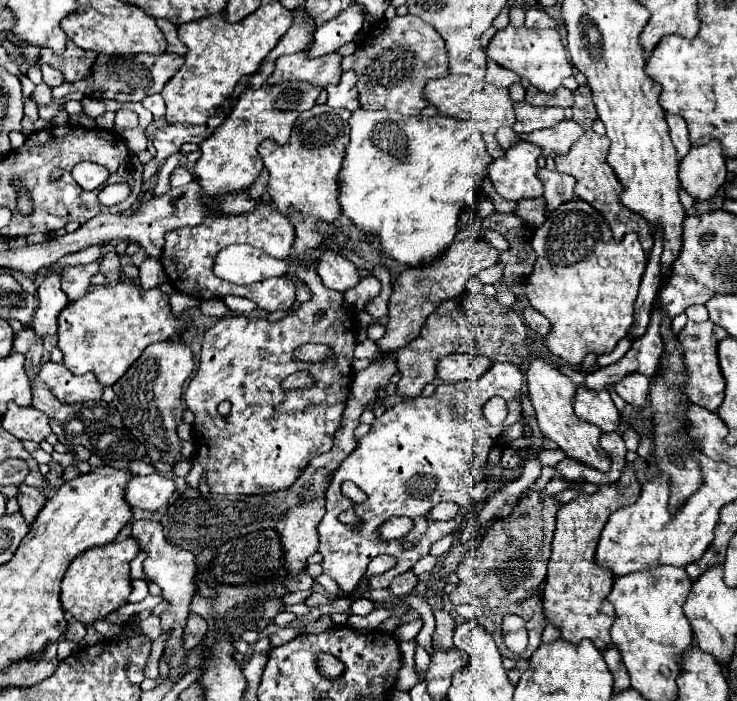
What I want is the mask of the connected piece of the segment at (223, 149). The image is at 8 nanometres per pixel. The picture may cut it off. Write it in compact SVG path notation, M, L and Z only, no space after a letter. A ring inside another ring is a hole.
M286 81L286 85L260 87L256 91L246 89L226 121L198 145L202 157L194 165L194 179L200 185L200 203L204 207L212 207L216 199L228 193L244 193L250 189L264 167L256 151L258 145L264 139L284 145L290 137L294 121L302 111L312 109L320 91L322 89L314 89L314 85L298 85L292 81Z

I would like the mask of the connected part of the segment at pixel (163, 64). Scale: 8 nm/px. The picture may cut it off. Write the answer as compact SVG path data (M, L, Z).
M162 53L162 57L148 57L148 55L138 55L132 59L126 57L98 57L94 63L94 77L90 81L76 81L74 85L62 83L60 87L52 89L52 95L64 97L68 93L80 91L86 97L96 97L96 99L116 99L120 103L128 101L142 101L148 95L156 95L164 89L164 85L174 77L174 73L182 67L184 57L174 57L172 53Z

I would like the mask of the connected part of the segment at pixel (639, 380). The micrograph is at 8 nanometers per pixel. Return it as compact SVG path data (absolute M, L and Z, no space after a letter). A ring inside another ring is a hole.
M636 373L636 375L626 377L626 381L620 381L618 385L614 385L614 389L630 407L634 407L640 413L644 409L644 405L646 405L650 379L642 377L640 373Z

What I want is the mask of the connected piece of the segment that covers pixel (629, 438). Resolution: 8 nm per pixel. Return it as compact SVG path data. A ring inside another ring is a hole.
M630 427L622 434L622 437L625 441L627 449L629 451L636 452L640 444L639 434Z

